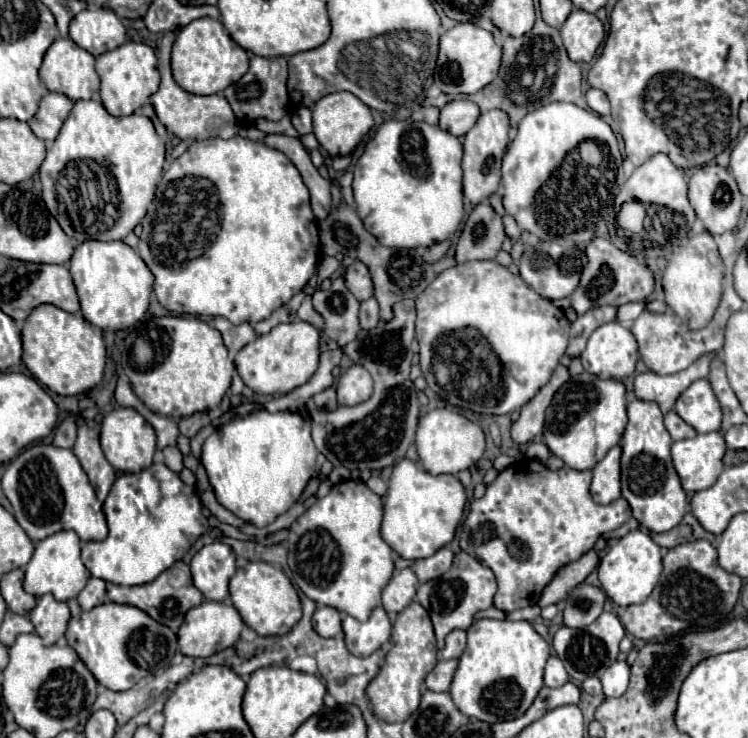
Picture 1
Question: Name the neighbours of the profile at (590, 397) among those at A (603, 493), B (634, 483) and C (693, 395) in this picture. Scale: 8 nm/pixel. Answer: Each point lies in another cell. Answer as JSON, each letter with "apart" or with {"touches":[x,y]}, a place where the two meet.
{"A":{"touches":[604,455]},"B":{"touches":[627,421]},"C":"apart"}

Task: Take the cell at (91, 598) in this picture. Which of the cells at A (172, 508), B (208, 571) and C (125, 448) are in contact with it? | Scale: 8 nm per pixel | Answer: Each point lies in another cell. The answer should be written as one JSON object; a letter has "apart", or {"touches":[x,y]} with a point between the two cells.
{"A":{"touches":[99,578]},"B":"apart","C":"apart"}

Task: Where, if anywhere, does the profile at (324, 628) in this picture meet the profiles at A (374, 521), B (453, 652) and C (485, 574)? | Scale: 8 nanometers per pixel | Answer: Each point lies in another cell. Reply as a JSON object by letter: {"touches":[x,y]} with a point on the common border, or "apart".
{"A":{"touches":[333,607]},"B":"apart","C":"apart"}

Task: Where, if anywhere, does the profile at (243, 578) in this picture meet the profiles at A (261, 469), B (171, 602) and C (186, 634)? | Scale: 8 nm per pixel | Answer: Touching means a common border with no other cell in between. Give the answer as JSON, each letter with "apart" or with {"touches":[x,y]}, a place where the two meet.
{"A":"apart","B":"apart","C":{"touches":[237,611]}}

